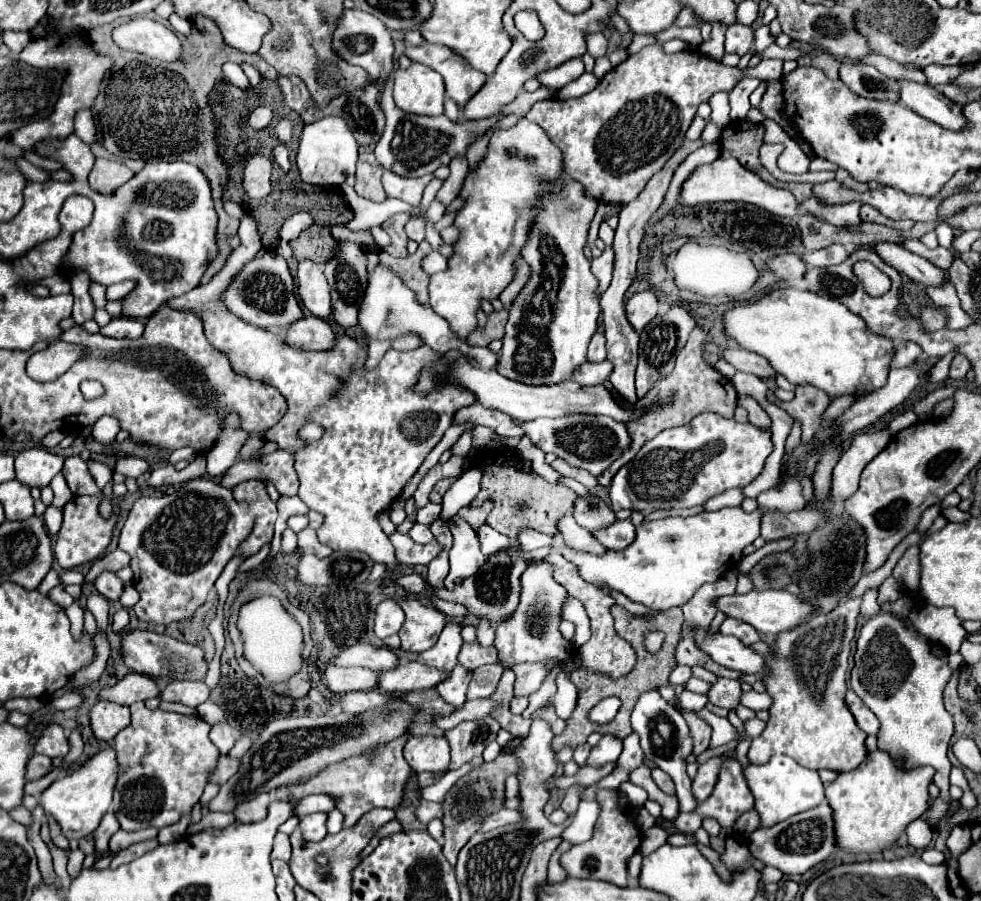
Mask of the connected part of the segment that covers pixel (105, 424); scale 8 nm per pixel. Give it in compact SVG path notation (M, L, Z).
M105 415L93 425L93 437L101 443L113 443L117 433L119 433L119 421L113 417Z

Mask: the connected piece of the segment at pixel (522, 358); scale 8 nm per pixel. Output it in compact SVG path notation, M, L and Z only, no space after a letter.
M567 181L561 193L541 195L537 203L537 207L541 207L541 213L537 217L537 227L533 229L529 247L525 247L525 255L523 255L525 263L531 267L529 281L513 299L513 303L507 307L509 321L505 327L503 349L497 365L497 371L501 371L503 377L511 377L529 385L553 385L571 379L573 369L585 363L587 345L597 331L599 301L595 297L597 279L589 269L589 261L583 255L583 247L597 203L599 203L597 199L585 193L585 187L579 181Z

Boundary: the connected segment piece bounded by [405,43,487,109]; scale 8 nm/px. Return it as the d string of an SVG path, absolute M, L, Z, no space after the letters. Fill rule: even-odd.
M423 43L419 47L407 45L405 55L411 61L423 63L423 65L435 69L445 81L447 95L459 105L459 109L463 109L467 105L467 101L487 81L487 77L481 71L469 67L469 63L465 63L465 59L461 59L461 55L449 51L447 47L441 47L441 45L433 45L433 43Z

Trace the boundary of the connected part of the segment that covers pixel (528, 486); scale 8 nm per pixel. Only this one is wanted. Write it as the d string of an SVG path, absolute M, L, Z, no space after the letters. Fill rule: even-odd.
M501 459L501 461L495 461L489 471L485 471L481 491L479 491L479 497L475 499L475 505L493 501L493 509L487 515L486 523L509 538L517 538L523 527L531 527L531 529L553 536L557 531L557 521L563 515L571 512L575 497L577 495L571 489L561 487L557 483L549 483L543 477L533 477L531 473L519 471L517 467L507 467L503 465L503 459ZM519 503L527 503L529 509L517 511Z

